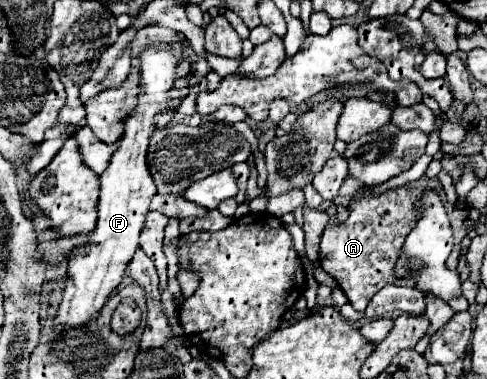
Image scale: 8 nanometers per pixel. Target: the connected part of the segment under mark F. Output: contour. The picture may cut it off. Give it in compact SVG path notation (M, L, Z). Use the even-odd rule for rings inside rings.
M146 47L140 59L140 95L138 105L122 119L124 133L118 139L118 149L110 157L106 171L100 175L100 197L98 197L98 223L94 233L74 247L68 259L68 277L64 299L58 309L56 327L62 331L70 327L82 327L90 317L96 317L102 305L108 301L110 293L124 279L126 263L138 249L138 235L144 227L144 215L150 211L150 197L156 193L150 167L146 163L150 137L156 131L154 119L158 113L166 111L170 99L170 87L180 59L174 59L170 47Z

